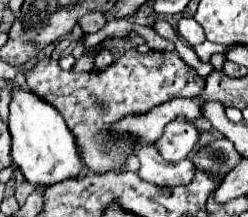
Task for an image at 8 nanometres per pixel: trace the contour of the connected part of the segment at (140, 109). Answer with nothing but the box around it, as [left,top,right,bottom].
[27,49,205,173]

